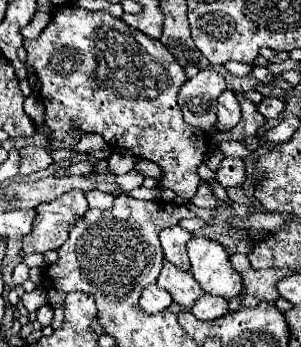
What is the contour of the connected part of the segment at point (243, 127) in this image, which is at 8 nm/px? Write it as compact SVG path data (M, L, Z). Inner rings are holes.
M237 92L237 100L241 104L241 122L233 128L233 132L239 132L239 138L247 140L247 138L257 136L257 128L265 124L265 118L259 114L257 104L247 100L243 92Z

